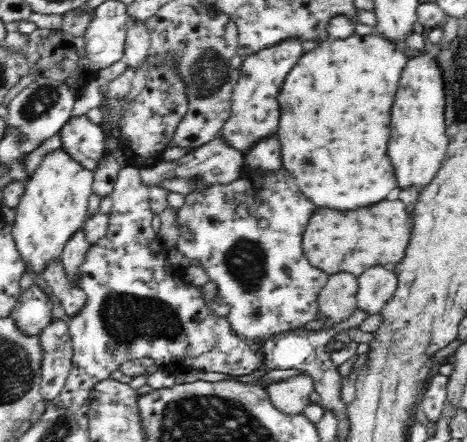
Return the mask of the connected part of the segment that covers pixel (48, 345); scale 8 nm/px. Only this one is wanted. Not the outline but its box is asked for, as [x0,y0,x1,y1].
[40,319,73,401]

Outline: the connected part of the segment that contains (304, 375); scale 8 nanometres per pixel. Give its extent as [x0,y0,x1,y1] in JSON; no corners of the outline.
[266,371,315,414]

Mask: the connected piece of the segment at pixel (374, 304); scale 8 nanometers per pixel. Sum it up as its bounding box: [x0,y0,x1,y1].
[357,266,397,316]

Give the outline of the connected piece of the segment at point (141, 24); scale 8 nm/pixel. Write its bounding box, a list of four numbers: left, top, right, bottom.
[124,11,150,69]

